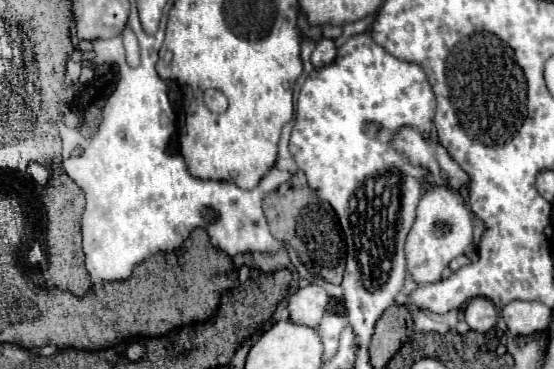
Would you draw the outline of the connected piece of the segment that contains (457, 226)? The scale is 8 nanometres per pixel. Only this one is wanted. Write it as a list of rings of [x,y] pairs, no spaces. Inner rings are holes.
[[[432,186],[428,188],[420,204],[416,208],[416,222],[408,234],[406,242],[406,258],[408,258],[408,272],[418,284],[438,282],[442,276],[442,270],[448,266],[448,262],[460,254],[466,254],[472,244],[472,216],[466,206],[466,202],[460,198],[456,190],[450,186]],[[438,224],[448,226],[448,232],[438,236]]]

